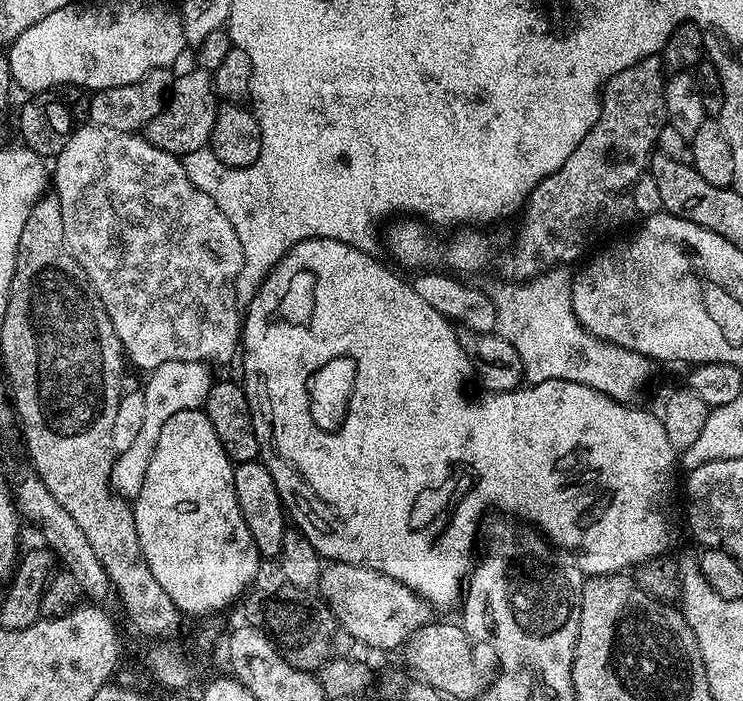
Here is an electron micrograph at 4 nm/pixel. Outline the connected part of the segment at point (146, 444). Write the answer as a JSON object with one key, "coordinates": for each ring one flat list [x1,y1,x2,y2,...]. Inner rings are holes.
{"coordinates":[[166,362,162,366,151,369,148,385,142,388,145,406,142,413,142,426,134,443,127,450,115,457,112,466,110,488,113,493,124,498,134,498,142,490,142,482,146,478,146,466,150,466,150,458,156,449,156,439,166,426,166,422,174,414,182,410,200,408,208,392,212,389,214,375,204,362]]}

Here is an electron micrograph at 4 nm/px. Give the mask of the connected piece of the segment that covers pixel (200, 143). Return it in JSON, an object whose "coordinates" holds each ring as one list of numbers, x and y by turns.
{"coordinates":[[199,66,193,69,193,72,173,79,171,95,167,97,164,109,146,126,146,138,151,144,181,158,188,152,209,147,218,107,213,73,205,72]]}

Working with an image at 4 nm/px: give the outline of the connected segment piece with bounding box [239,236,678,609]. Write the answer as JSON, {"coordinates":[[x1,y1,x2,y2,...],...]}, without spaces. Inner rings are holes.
{"coordinates":[[325,236,298,242,260,283,259,290,246,305,242,316,239,343,239,347,244,348,242,387,248,395,254,430,260,443,260,456,263,463,268,465,268,473,274,478,280,502,291,523,316,547,317,553,328,562,357,564,394,578,402,586,412,589,433,609,448,608,455,600,457,603,461,599,462,585,473,559,472,539,475,536,477,539,480,515,487,508,501,508,504,511,501,513,527,522,563,551,573,554,584,552,583,563,588,563,596,574,619,573,621,568,616,561,619,552,624,552,625,558,635,566,663,557,667,553,664,551,672,544,672,520,668,516,675,514,676,496,678,500,678,453,670,446,670,438,666,438,663,419,644,408,631,408,631,403,611,400,590,386,565,380,547,380,511,392,484,390,481,396,471,396,468,393,470,357,465,345,456,341,457,329,452,321,438,314,434,306,422,302,411,283,403,284,386,265,379,264,368,255,372,254,365,249]]}

